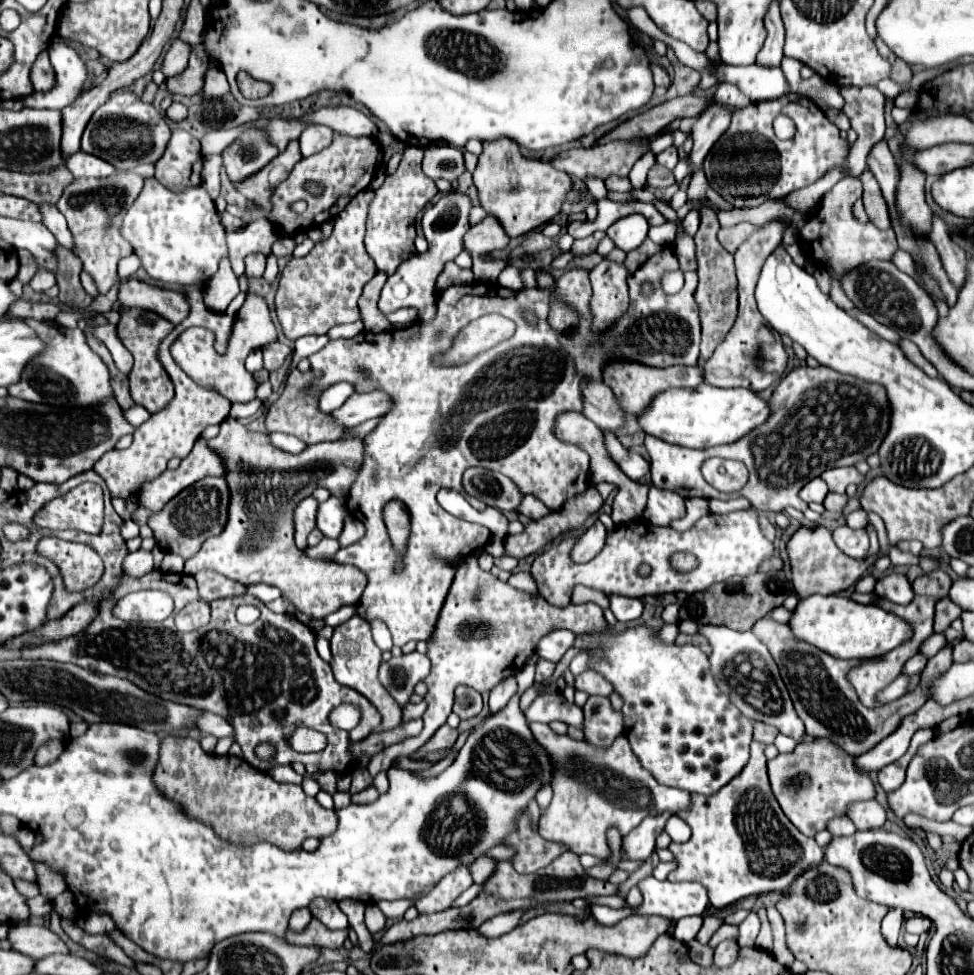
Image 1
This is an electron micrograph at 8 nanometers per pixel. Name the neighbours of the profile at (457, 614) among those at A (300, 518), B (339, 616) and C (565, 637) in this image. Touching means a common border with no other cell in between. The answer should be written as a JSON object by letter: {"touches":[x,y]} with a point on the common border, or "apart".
{"A":"apart","B":"apart","C":{"touches":[554,630]}}

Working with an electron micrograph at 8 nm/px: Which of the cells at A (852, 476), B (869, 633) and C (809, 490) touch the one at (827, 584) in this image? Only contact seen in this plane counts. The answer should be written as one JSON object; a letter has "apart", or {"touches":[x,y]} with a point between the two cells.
{"A":"apart","B":{"touches":[822,594]},"C":"apart"}

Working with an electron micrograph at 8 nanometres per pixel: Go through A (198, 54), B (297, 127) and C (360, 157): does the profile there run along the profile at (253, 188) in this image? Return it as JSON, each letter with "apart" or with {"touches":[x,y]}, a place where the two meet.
{"A":"apart","B":{"touches":[288,142]},"C":{"touches":[283,179]}}

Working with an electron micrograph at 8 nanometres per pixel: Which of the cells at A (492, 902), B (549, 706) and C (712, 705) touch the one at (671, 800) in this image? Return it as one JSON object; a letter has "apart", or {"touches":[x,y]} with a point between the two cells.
{"A":{"touches":[574,852]},"B":{"touches":[539,721]},"C":{"touches":[648,770]}}

